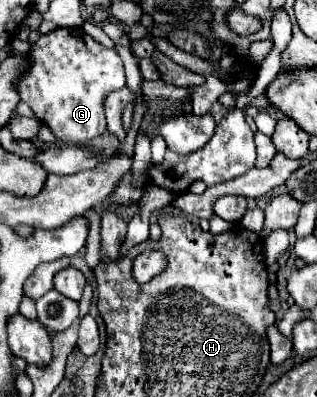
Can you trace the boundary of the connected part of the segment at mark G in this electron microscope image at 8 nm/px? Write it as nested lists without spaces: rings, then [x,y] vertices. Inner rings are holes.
[[[82,27],[54,29],[32,43],[24,73],[18,75],[20,99],[34,115],[52,129],[56,139],[70,145],[84,145],[102,135],[106,125],[104,101],[110,91],[126,85],[126,73],[116,49],[100,47]]]

